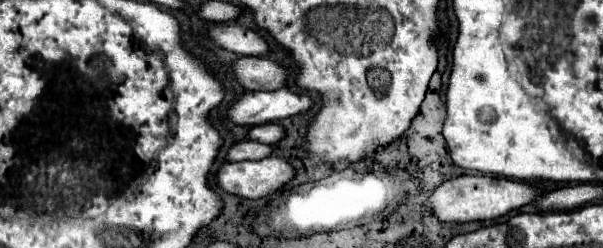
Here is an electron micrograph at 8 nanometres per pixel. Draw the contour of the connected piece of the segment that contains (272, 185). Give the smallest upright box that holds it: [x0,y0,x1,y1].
[216,156,296,200]

